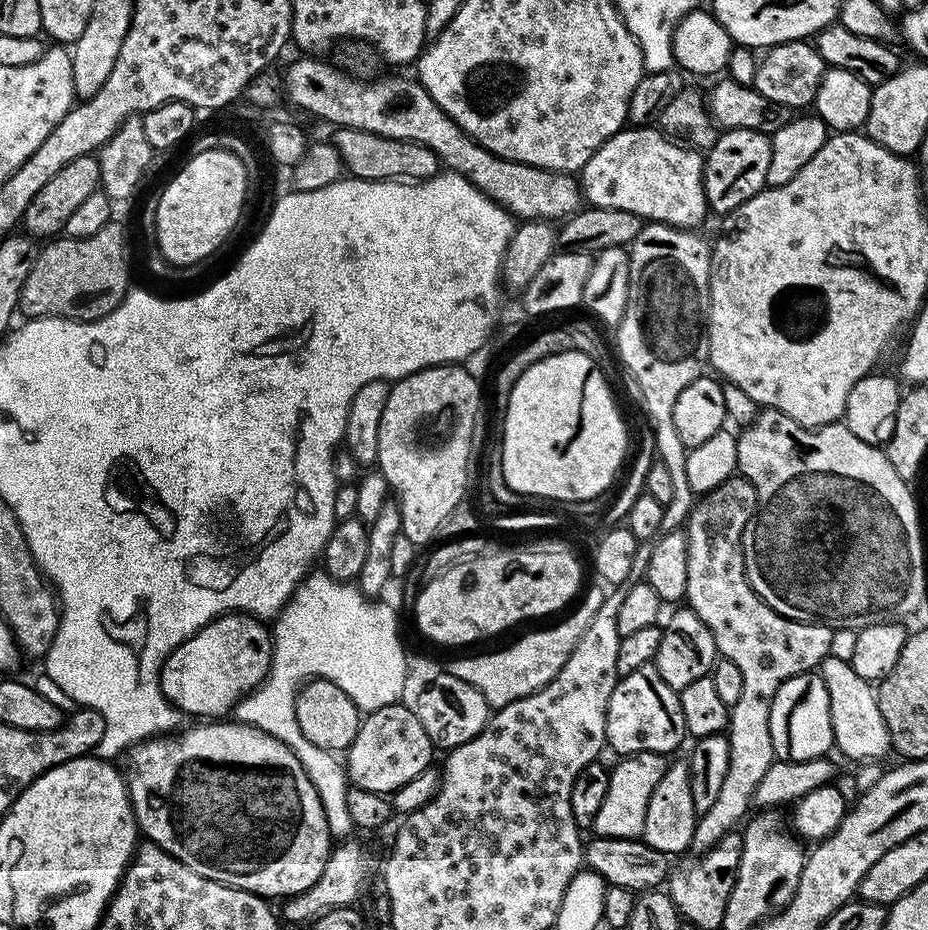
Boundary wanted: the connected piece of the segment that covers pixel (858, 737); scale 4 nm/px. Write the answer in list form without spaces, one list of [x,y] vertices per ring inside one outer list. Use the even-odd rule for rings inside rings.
[[[834,655],[827,656],[819,666],[818,675],[822,682],[826,682],[826,694],[830,694],[830,722],[832,723],[832,738],[835,747],[840,748],[844,756],[849,756],[855,762],[880,762],[884,755],[889,755],[890,745],[888,743],[888,731],[886,722],[882,722],[882,710],[878,710],[878,698],[876,688],[869,681],[858,678],[854,674],[849,661],[838,658]]]

